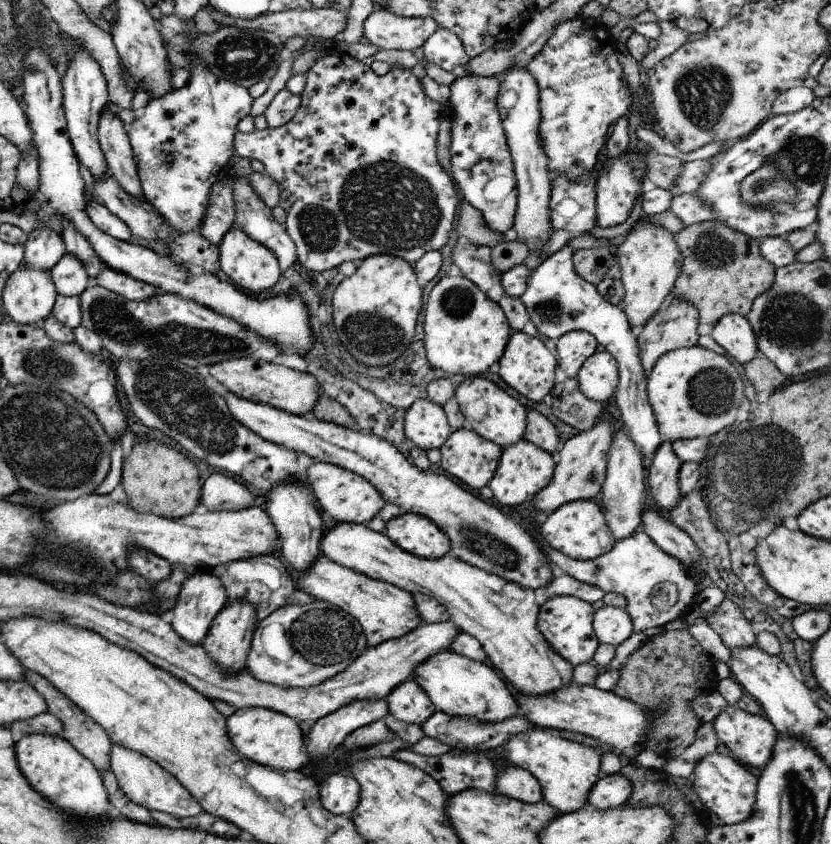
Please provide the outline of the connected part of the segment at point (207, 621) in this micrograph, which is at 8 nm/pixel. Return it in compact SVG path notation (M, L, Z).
M209 569L198 570L186 578L181 586L180 596L177 598L177 605L170 610L167 618L172 624L174 631L185 639L189 644L200 646L209 635L213 622L225 606L228 604L228 592L222 586L221 579L212 574Z

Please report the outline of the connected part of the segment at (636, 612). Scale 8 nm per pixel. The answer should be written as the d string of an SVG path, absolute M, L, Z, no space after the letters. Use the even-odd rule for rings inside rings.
M532 528L532 535L537 542L540 542L548 554L551 564L557 569L558 573L569 575L580 582L598 586L605 593L618 593L626 598L625 610L632 620L633 631L641 633L643 630L652 627L663 627L668 622L682 617L684 608L688 610L694 602L696 602L696 592L702 588L702 583L699 582L697 575L692 574L690 568L686 568L682 562L674 557L670 557L666 552L663 552L652 542L650 536L646 532L636 532L632 536L620 540L612 546L610 552L606 552L594 560L574 560L568 558L564 554L560 554L558 550L554 550L540 534L540 529ZM670 582L678 589L678 600L670 608L670 612L658 613L652 606L653 595L659 590L662 590L662 584Z

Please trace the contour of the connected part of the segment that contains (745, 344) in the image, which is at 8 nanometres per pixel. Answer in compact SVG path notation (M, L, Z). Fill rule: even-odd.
M726 314L714 325L711 338L721 347L721 351L741 366L754 360L759 353L758 340L750 322L738 314Z

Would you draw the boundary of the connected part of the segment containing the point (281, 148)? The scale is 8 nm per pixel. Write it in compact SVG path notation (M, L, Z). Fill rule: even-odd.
M333 51L316 60L316 64L306 72L306 85L300 96L300 106L294 118L285 126L268 127L265 130L255 130L250 134L237 132L236 155L246 160L258 160L266 168L269 175L280 188L279 206L286 212L284 227L288 236L297 249L298 267L324 272L339 268L343 262L351 261L355 264L378 255L390 255L402 258L411 265L416 264L426 252L440 250L450 237L454 226L456 210L461 204L458 200L455 184L451 176L446 173L438 163L436 142L440 130L441 104L428 98L422 88L422 82L412 74L410 69L402 66L392 66L385 76L377 76L370 66L355 60L346 52Z

